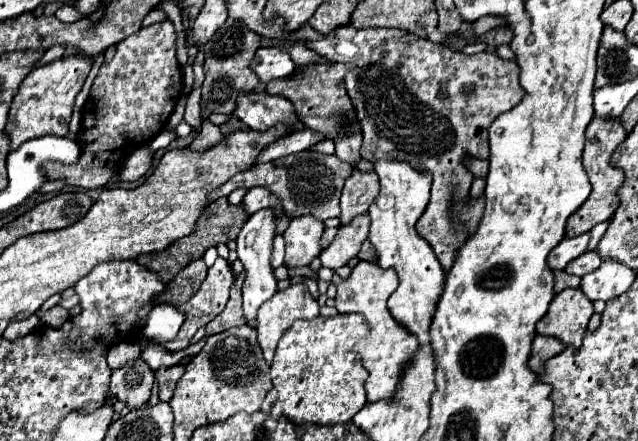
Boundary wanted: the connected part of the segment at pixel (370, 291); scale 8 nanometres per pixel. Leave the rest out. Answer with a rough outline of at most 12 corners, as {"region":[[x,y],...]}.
{"region":[[360,261],[336,281],[338,313],[358,313],[368,401],[392,399],[420,349],[388,311],[396,271]]}

